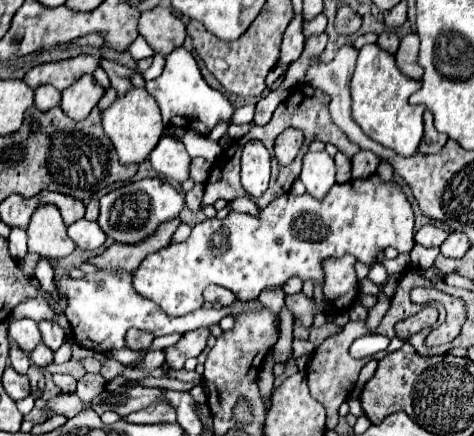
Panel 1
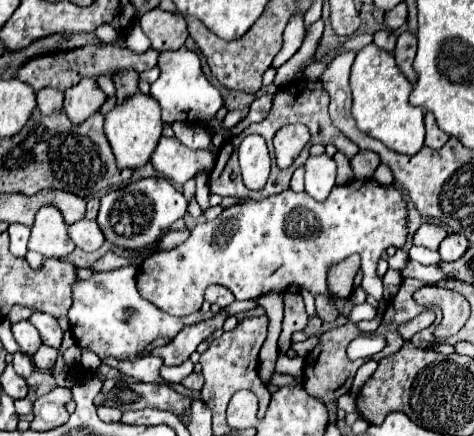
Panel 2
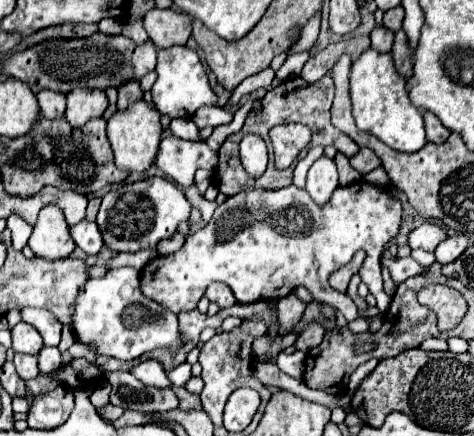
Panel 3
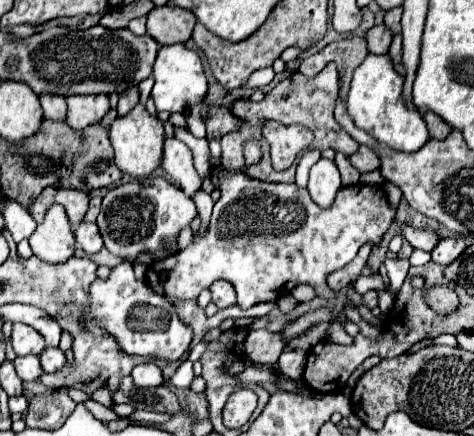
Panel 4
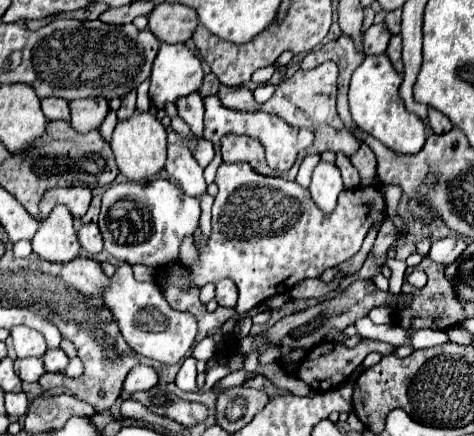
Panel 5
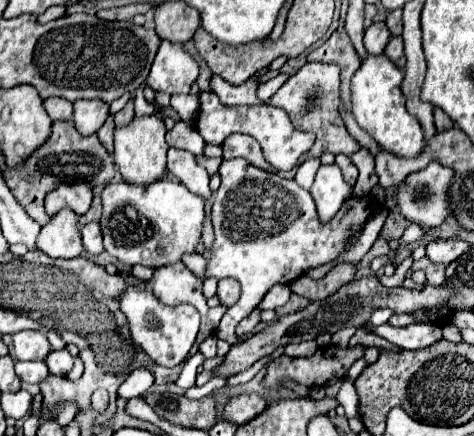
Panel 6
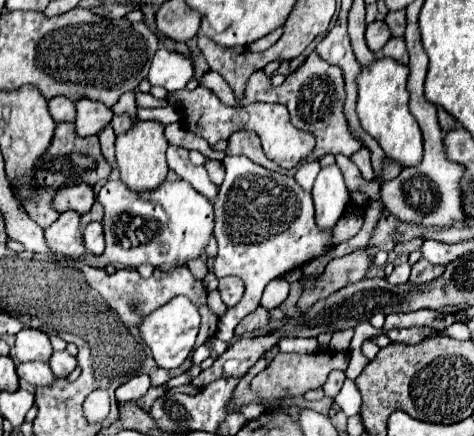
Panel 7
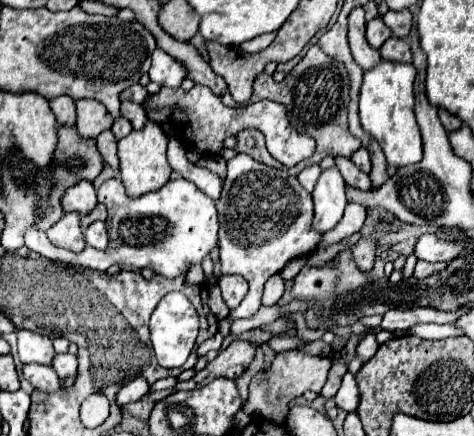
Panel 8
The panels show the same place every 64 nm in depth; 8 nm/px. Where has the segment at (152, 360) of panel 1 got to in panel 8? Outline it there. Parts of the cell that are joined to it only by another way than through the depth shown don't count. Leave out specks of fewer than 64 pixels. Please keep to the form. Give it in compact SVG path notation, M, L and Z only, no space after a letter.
M138 376L138 378L134 378L130 384L124 384L124 386L120 388L120 392L116 394L116 402L118 402L120 406L126 406L126 404L130 404L130 402L140 400L148 390L150 390L150 384L148 384L142 376Z

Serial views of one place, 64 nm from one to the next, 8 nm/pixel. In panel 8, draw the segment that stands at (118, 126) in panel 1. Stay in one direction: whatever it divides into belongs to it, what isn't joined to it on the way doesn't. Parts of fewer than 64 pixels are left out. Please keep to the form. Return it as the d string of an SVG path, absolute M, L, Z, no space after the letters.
M146 122L142 130L132 130L126 138L118 140L120 180L122 180L128 196L136 198L146 192L154 192L168 182L172 168L166 162L166 144L168 144L168 136L164 134L162 126L156 122Z

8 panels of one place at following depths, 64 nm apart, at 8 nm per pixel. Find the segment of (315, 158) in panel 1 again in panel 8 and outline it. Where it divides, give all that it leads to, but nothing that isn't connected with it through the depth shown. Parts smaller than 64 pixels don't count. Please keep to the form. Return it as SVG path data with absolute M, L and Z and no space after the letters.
M336 166L322 170L316 188L312 192L314 198L314 228L322 234L332 230L344 212L346 206L346 184Z

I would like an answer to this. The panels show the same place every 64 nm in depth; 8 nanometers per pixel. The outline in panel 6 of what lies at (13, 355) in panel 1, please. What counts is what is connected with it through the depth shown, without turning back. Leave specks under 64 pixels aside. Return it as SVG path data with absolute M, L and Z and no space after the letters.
M32 360L32 362L16 362L16 374L24 382L42 382L50 372L48 366L42 360Z

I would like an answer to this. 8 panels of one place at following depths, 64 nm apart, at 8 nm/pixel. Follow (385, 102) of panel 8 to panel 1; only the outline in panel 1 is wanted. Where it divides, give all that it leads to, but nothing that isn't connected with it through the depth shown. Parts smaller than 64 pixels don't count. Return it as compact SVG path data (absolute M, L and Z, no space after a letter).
M368 44L358 52L356 70L350 82L352 120L374 142L394 150L400 156L412 156L418 150L418 144L422 140L424 106L422 104L412 106L408 98L420 88L422 88L420 82L400 72L392 54L384 52L378 44Z

